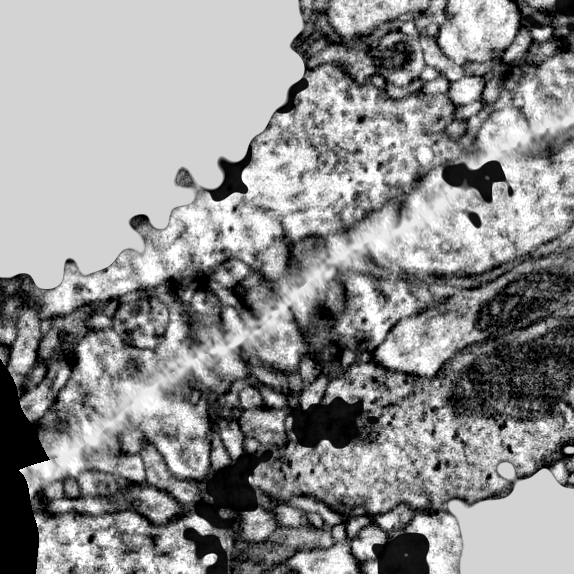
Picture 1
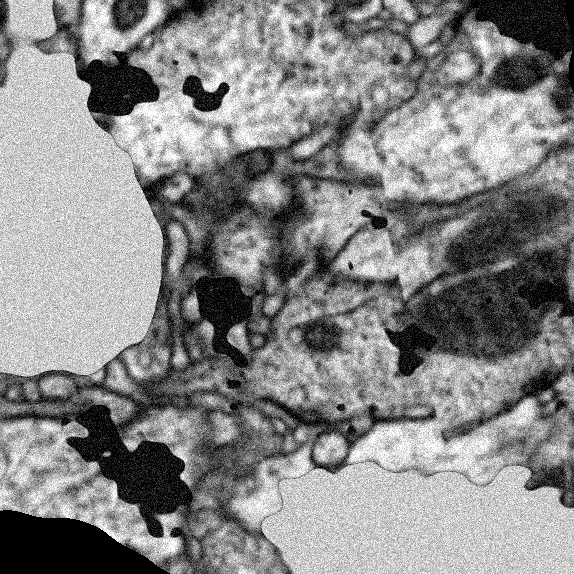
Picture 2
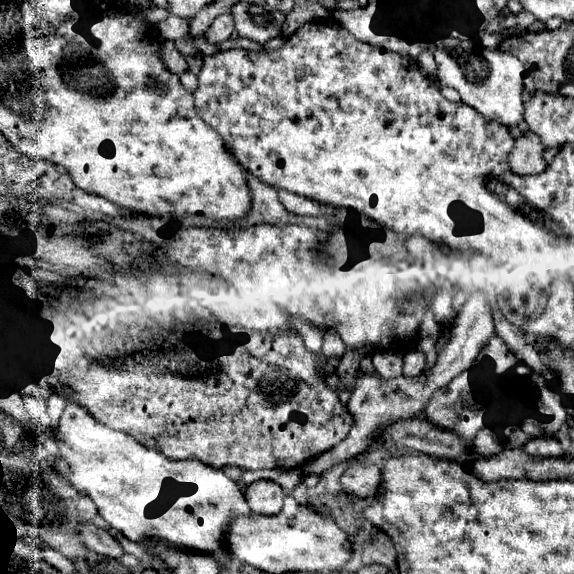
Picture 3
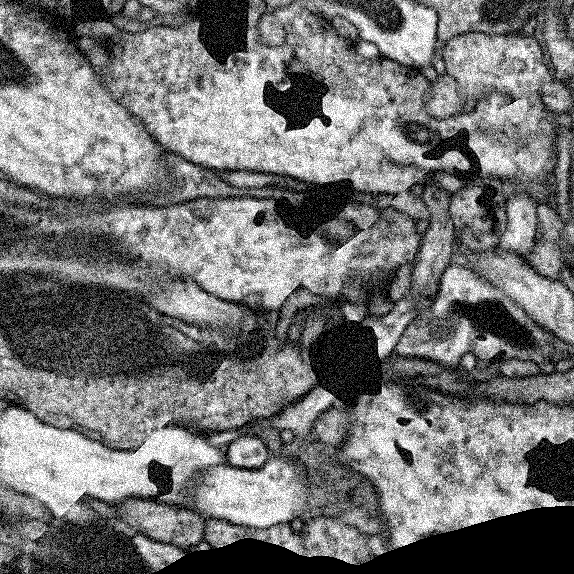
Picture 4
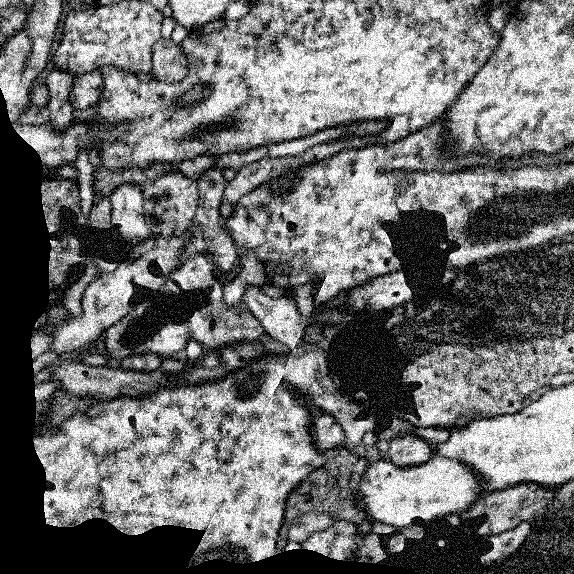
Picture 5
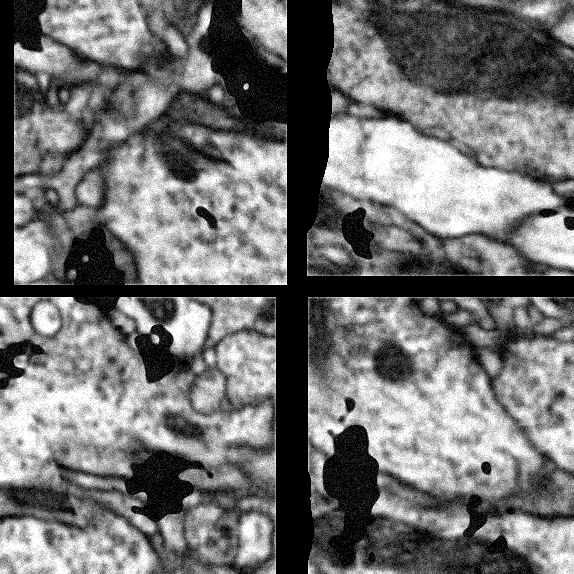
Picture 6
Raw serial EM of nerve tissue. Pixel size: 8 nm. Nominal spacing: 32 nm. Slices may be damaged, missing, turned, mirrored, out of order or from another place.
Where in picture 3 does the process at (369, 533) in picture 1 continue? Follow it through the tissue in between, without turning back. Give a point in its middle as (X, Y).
(264, 497)

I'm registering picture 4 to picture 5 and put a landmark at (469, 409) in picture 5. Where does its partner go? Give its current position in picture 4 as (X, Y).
(184, 417)

